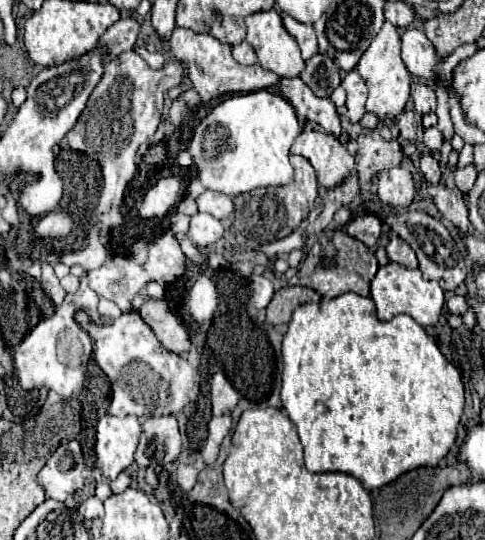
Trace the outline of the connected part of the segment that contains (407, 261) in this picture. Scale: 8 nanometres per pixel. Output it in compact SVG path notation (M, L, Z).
M395 237L395 239L389 241L387 255L389 255L391 261L401 263L401 265L405 265L409 269L415 269L417 267L417 255L415 255L415 251L409 247L409 243L405 243L399 237Z

